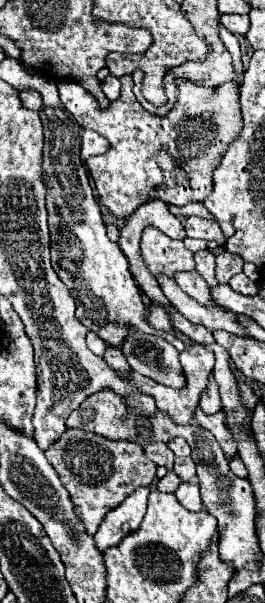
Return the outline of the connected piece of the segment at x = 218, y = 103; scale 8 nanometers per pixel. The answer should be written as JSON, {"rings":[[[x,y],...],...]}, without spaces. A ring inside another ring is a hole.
{"rings":[[[130,75],[120,77],[120,81],[122,81],[122,93],[116,101],[110,103],[110,109],[106,109],[106,111],[100,111],[98,105],[96,105],[96,99],[90,93],[86,93],[86,89],[82,89],[78,83],[68,81],[68,79],[58,83],[60,99],[62,99],[64,107],[74,115],[78,125],[84,127],[84,129],[92,129],[92,131],[100,133],[102,137],[106,137],[110,141],[110,149],[104,155],[88,157],[85,161],[88,171],[94,179],[94,187],[98,189],[100,205],[108,207],[116,217],[124,219],[138,205],[146,203],[148,197],[158,197],[164,203],[172,203],[172,205],[203,202],[212,193],[212,173],[214,173],[214,169],[220,165],[224,153],[236,141],[236,137],[240,137],[240,129],[244,127],[242,113],[240,113],[240,83],[242,81],[232,79],[232,81],[226,81],[224,85],[218,85],[216,89],[208,89],[208,87],[196,85],[194,81],[188,81],[188,79],[176,79],[178,99],[176,99],[174,109],[170,109],[170,113],[164,115],[164,117],[156,117],[156,115],[148,113],[142,105],[138,105],[138,101],[132,93],[132,77]],[[160,147],[164,147],[174,157],[176,165],[180,165],[184,169],[186,181],[182,185],[168,187],[164,183],[164,173],[156,165],[156,151]]]}

